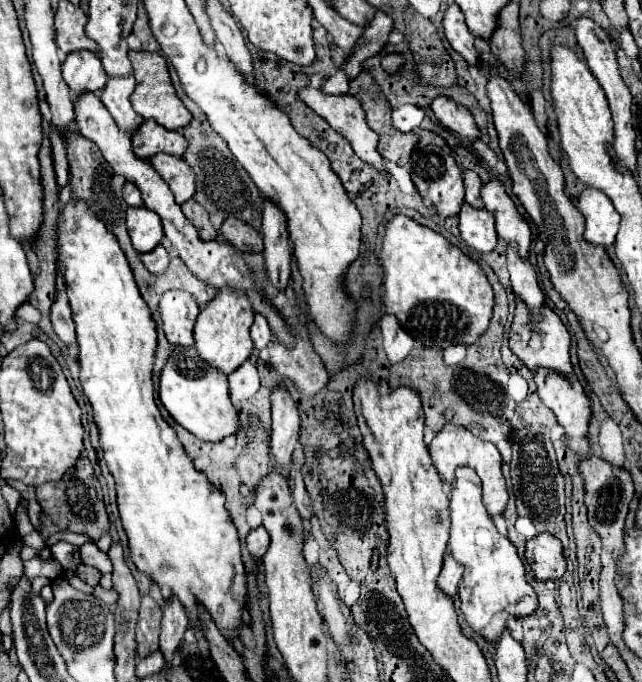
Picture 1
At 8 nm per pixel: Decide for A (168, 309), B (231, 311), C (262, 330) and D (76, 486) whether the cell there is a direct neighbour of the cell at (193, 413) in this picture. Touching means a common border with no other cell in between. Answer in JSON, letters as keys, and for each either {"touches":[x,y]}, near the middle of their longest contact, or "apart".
{"A":{"touches":[183,345]},"B":{"touches":[208,362]},"C":"apart","D":"apart"}

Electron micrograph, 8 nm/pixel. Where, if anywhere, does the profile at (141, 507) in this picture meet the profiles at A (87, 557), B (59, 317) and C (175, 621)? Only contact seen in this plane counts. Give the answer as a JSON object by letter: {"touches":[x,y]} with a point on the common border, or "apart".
{"A":"apart","B":{"touches":[71,315]},"C":{"touches":[181,604]}}

